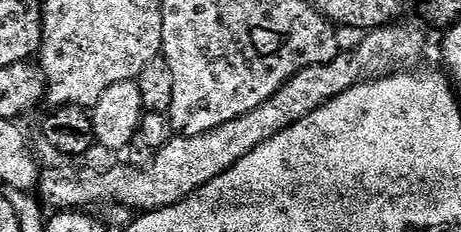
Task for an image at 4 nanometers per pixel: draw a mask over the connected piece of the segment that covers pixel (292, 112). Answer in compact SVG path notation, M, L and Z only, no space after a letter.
M404 25L378 27L367 32L362 43L353 51L337 55L334 61L326 65L302 69L267 101L258 105L258 109L242 117L234 117L234 121L226 121L226 125L218 125L218 129L210 129L201 135L173 137L161 151L155 152L153 159L156 160L149 167L108 167L105 171L95 171L92 167L84 167L81 171L76 167L41 170L39 202L45 208L53 207L51 210L56 213L92 209L88 207L96 207L99 203L143 213L181 203L202 189L202 185L214 181L214 177L226 173L226 169L242 161L246 153L258 149L258 145L270 141L270 137L282 133L282 129L302 121L302 117L314 113L314 109L326 105L334 97L346 93L346 89L419 64L416 62L424 55L424 35L416 27L400 26Z

